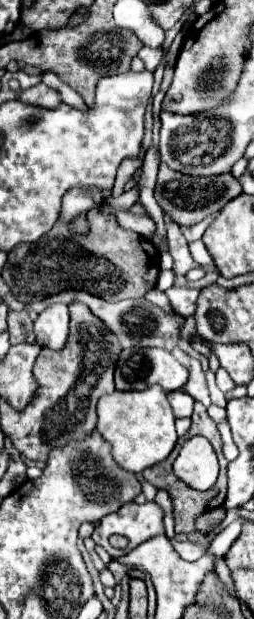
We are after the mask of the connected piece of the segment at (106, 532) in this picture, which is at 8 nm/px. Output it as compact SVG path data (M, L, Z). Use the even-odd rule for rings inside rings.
M147 502L147 504L125 504L121 506L119 512L115 514L109 514L101 520L99 528L93 532L93 540L97 546L103 546L107 550L107 554L111 558L119 558L119 556L125 556L129 554L135 546L143 544L145 540L157 536L157 534L163 534L163 510L153 504L153 502ZM113 534L119 534L119 536L125 536L129 540L127 548L123 550L117 550L109 544L109 536Z

